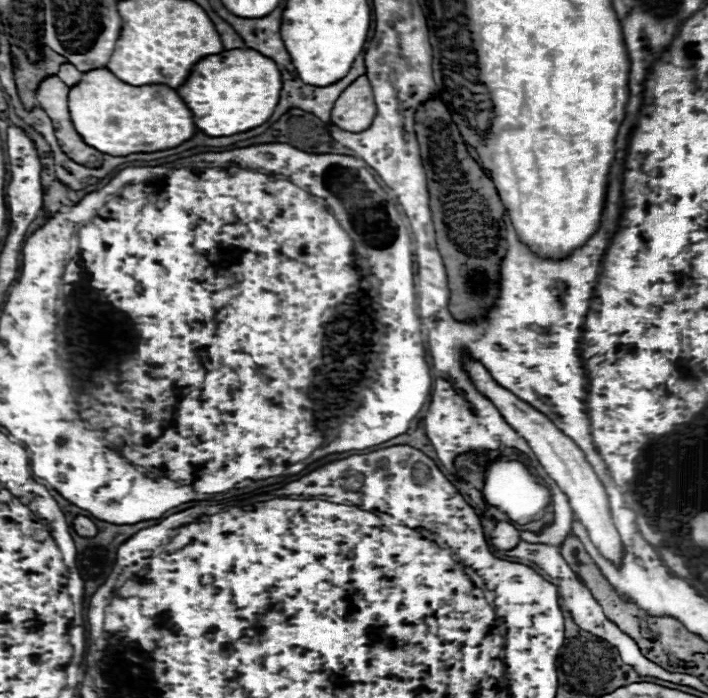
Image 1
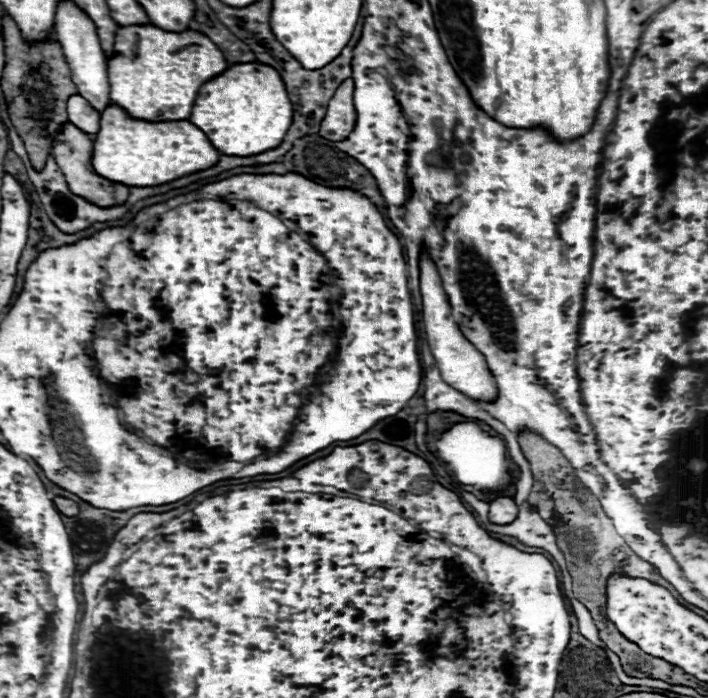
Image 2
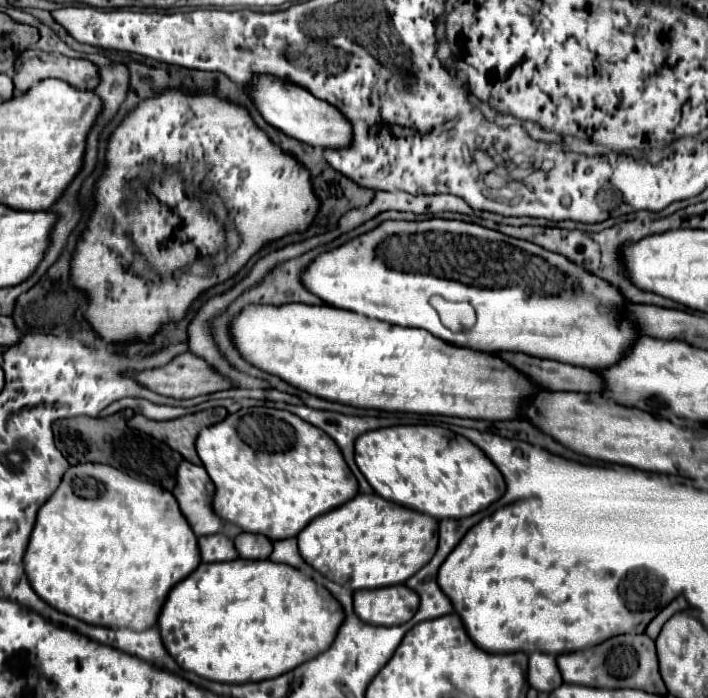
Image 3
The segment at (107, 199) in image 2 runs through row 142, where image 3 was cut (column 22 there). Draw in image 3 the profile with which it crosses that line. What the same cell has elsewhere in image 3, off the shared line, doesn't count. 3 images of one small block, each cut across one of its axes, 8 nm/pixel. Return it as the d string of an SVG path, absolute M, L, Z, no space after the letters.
M26 50L16 58L12 74L16 92L26 92L32 82L40 82L44 78L64 80L78 90L94 90L100 80L96 66L88 60L70 60L62 54L48 54L40 50Z

